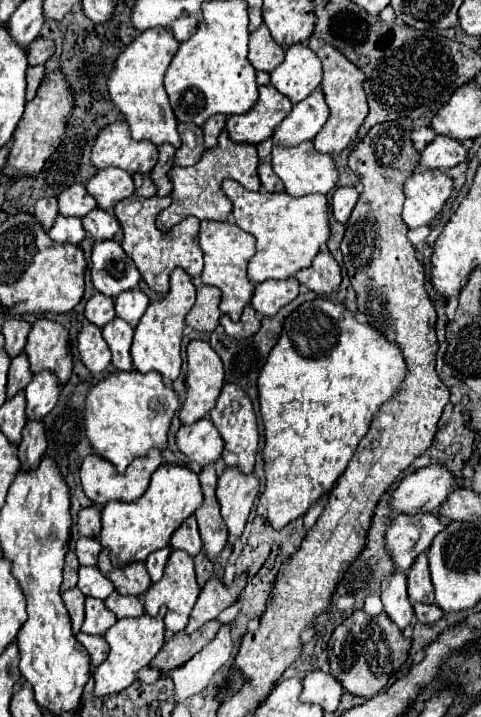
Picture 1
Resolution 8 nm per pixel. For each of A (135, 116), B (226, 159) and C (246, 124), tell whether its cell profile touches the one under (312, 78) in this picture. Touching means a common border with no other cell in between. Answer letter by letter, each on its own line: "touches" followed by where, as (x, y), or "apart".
A: apart
B: apart
C: touches (280, 93)

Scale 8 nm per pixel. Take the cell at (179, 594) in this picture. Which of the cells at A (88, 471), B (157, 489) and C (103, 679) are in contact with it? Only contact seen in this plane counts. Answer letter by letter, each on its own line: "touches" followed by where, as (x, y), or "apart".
A: apart
B: touches (184, 551)
C: touches (156, 615)

